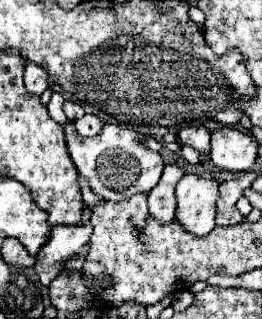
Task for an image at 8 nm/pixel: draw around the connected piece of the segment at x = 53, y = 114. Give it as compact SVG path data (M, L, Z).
M53 92L51 96L51 100L47 105L48 113L52 119L57 121L60 125L64 125L65 123L71 122L67 119L64 111L63 111L63 103L64 97L59 92Z

